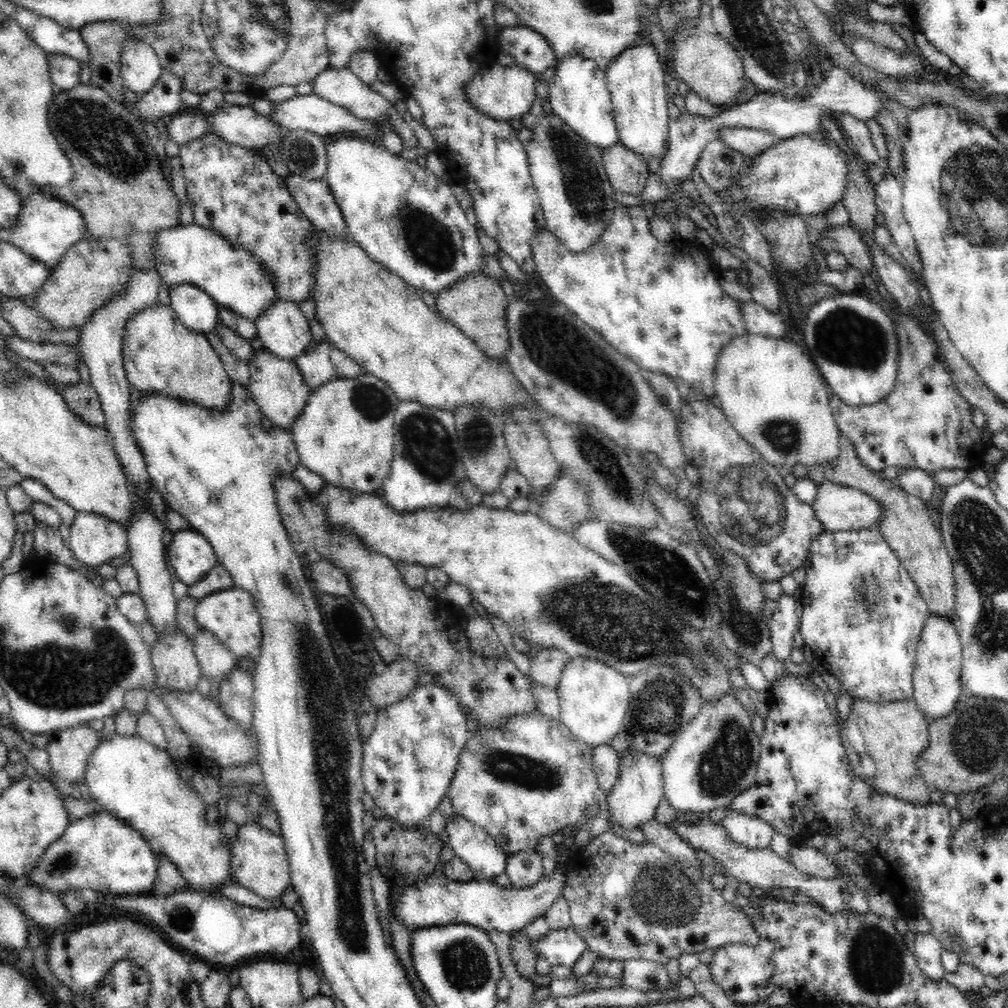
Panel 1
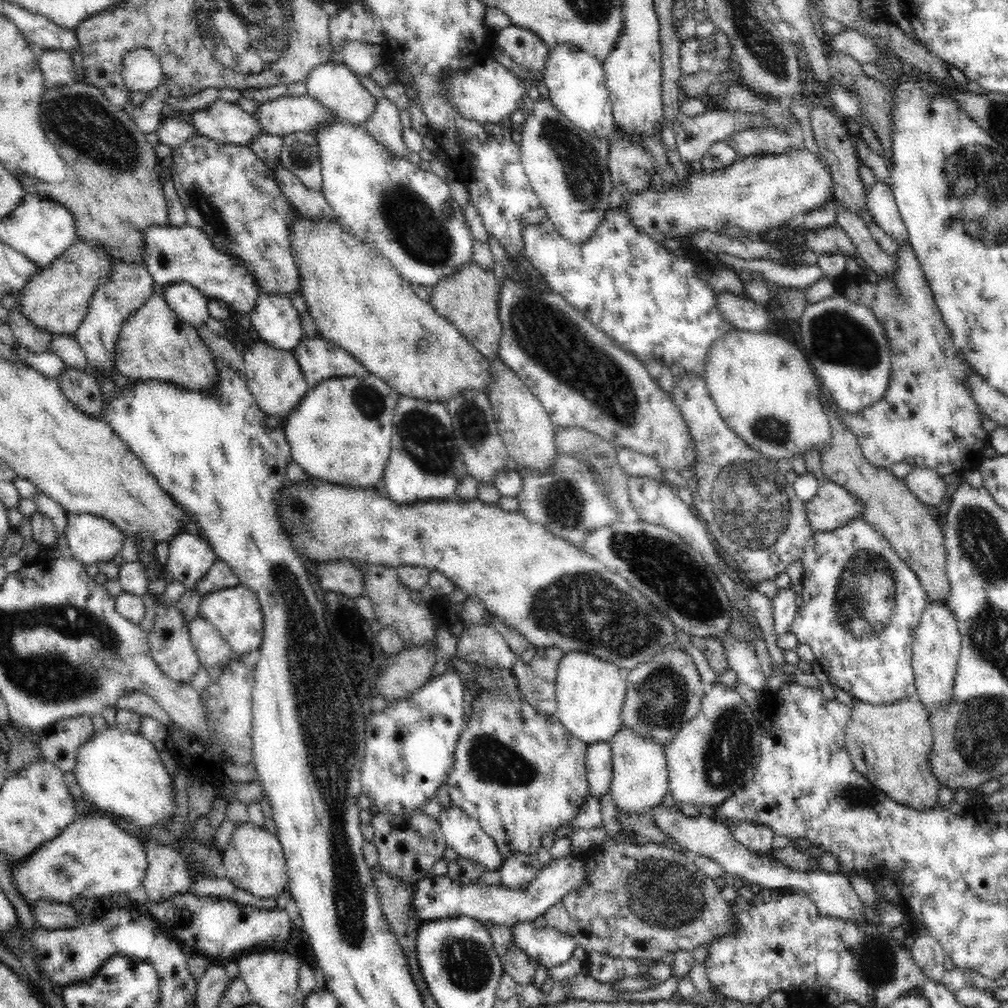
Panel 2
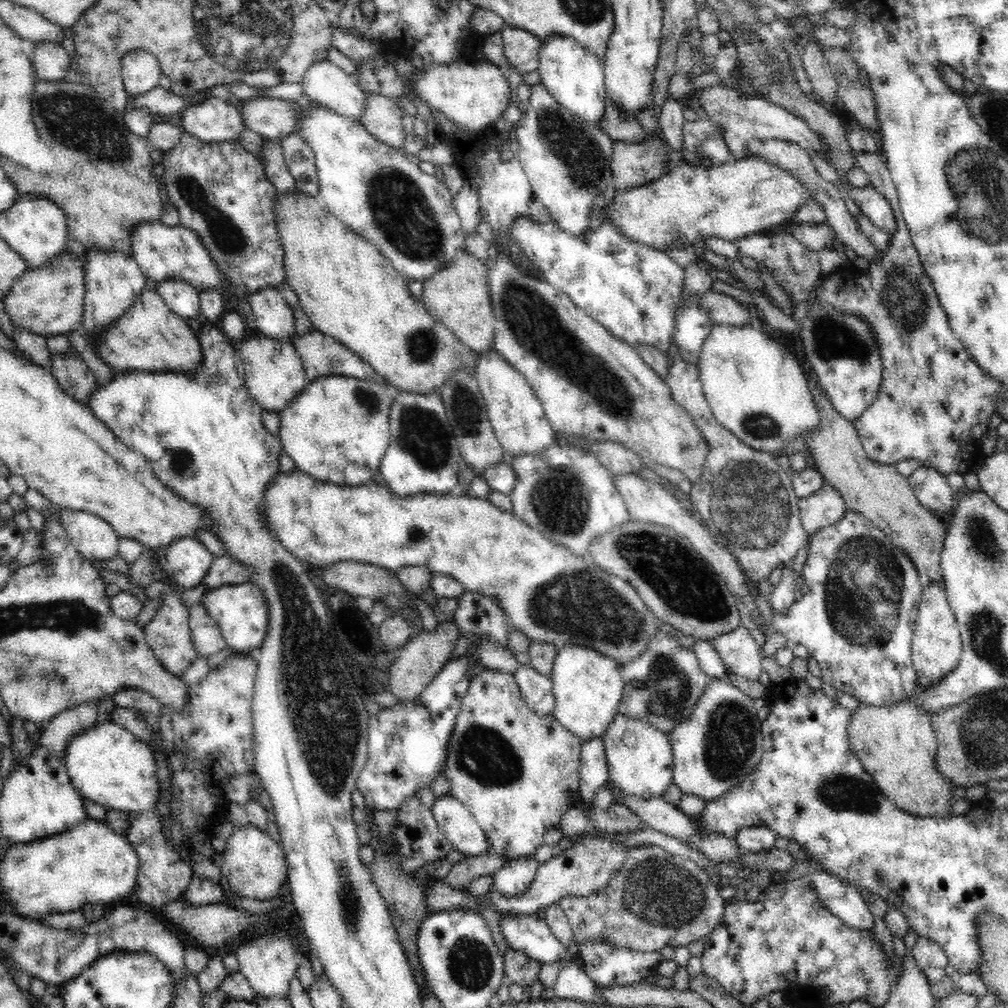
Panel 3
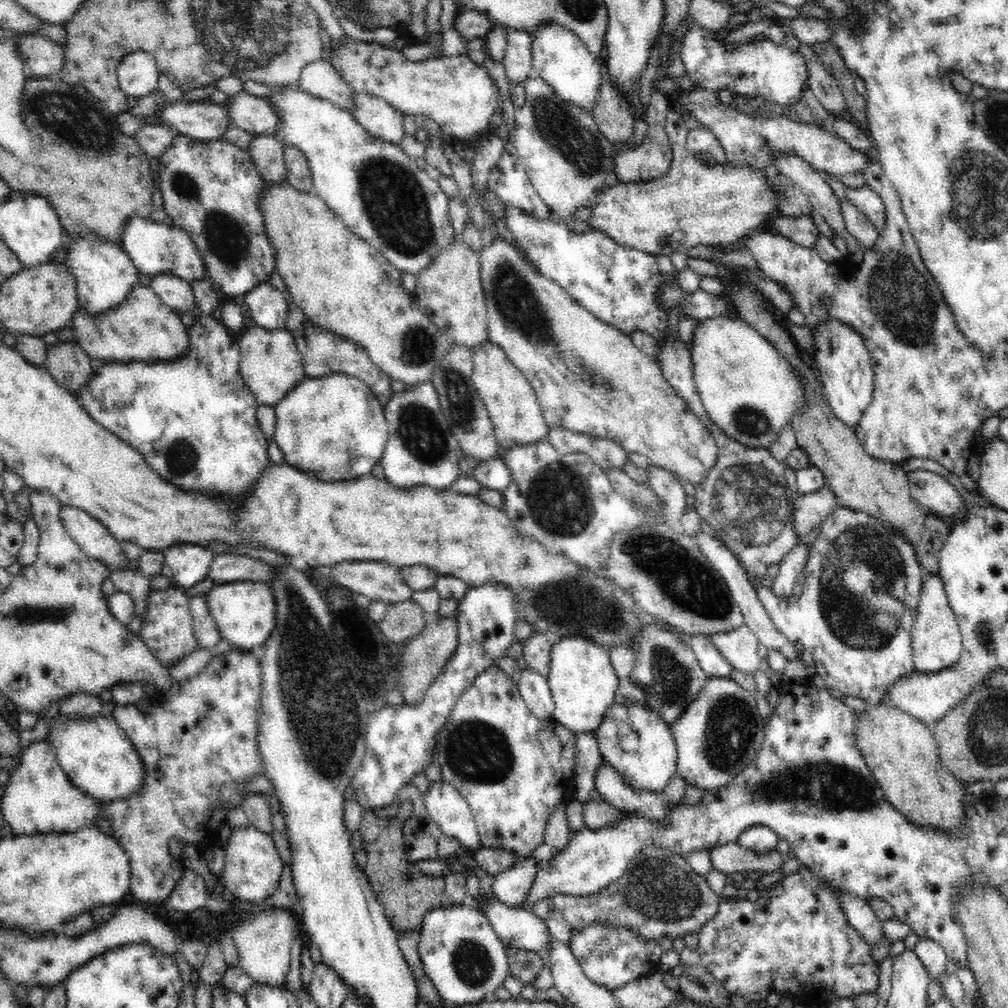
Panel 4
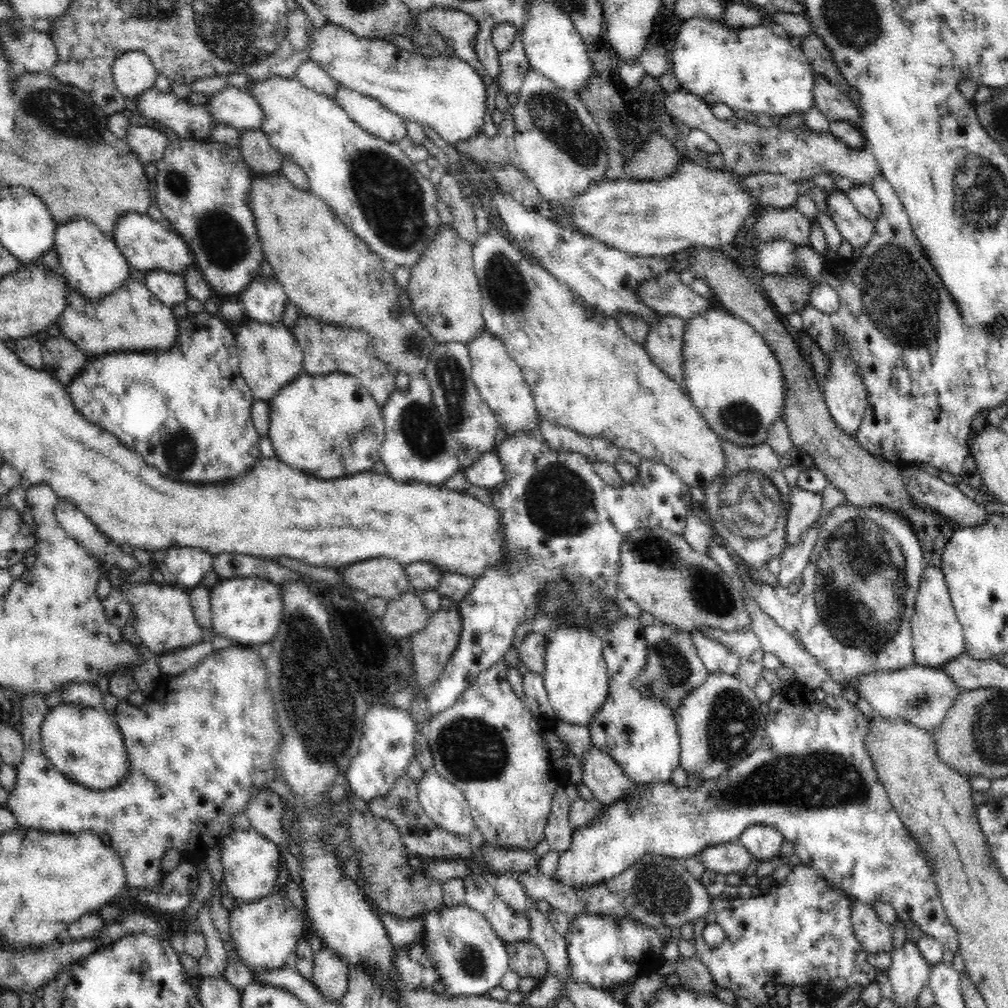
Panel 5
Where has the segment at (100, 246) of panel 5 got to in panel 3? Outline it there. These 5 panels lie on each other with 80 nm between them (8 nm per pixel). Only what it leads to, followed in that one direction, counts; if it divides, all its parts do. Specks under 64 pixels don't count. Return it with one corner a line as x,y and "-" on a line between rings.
86,249
85,311
82,324
93,350
100,352
104,334
114,328
117,320
133,306
136,298
142,296
146,278
145,272
142,272
134,258
127,258
118,251

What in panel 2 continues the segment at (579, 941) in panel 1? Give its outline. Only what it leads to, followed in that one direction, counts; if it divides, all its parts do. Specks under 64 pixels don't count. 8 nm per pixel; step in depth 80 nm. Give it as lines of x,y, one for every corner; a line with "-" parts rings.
533,921
511,928
514,945
544,967
560,967
571,958
577,945
574,937
552,928
537,928

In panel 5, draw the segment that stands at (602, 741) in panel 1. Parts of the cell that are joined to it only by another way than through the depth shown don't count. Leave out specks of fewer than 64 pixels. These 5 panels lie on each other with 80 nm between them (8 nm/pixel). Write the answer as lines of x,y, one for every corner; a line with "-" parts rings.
560,627
545,635
545,669
541,674
557,719
588,727
609,696
610,676
603,655
603,640
582,627

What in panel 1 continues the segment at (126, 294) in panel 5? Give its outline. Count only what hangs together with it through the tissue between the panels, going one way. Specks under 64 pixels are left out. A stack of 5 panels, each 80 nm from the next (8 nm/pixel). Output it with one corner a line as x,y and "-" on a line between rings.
156,301
153,305
144,307
133,314
125,326
122,352
127,379
141,392
166,393
168,397
194,401
194,403
210,409
228,408
232,380
226,373
218,354
204,334
195,333
181,323
170,305
165,306

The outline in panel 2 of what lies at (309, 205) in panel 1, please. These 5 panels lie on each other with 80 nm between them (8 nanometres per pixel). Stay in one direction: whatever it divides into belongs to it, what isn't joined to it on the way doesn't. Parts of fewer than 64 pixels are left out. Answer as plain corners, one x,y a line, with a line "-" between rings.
281,161
272,168
281,191
285,193
289,203
304,215
312,219
334,219
332,207
325,201
321,190
306,188
305,184
292,172
282,165

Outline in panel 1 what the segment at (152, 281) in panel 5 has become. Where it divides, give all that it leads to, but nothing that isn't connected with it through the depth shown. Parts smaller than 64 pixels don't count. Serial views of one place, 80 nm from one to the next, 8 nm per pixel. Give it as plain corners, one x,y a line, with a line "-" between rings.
194,285
171,286
169,296
177,318
195,333
214,332
216,324
222,323
218,318
217,302

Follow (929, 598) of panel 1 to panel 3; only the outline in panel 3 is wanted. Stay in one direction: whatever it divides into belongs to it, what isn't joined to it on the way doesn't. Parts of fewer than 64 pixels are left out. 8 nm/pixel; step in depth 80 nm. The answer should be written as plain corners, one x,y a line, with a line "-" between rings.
811,372
808,377
813,389
813,399
821,415
822,426
816,435
805,442
824,482
834,486
836,490
841,490
842,497
849,504
849,510
864,515
898,550
902,551
902,554
906,554
918,570
923,587
934,583
942,585
944,578
941,572
941,554
946,538
946,526
934,512
920,505
908,479
897,472
894,464
886,466
867,459
852,422
846,420
834,408
828,395
822,392
819,383
816,382
814,373

